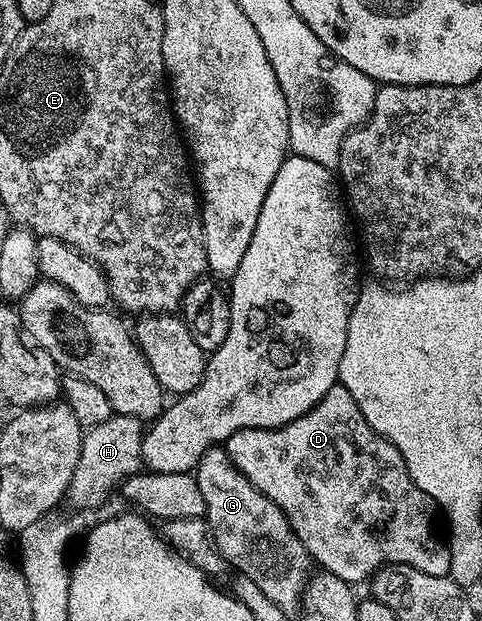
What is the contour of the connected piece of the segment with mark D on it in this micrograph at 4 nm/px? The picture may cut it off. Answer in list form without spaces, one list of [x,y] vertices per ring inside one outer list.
[[[339,383],[332,385],[330,391],[326,391],[326,395],[322,395],[322,399],[312,409],[290,423],[279,425],[276,429],[240,429],[237,433],[231,433],[227,439],[226,448],[228,457],[238,467],[238,471],[242,471],[242,475],[246,475],[246,479],[250,479],[250,483],[254,483],[254,487],[258,487],[258,491],[262,491],[262,495],[269,497],[284,512],[294,535],[298,535],[302,547],[306,547],[309,558],[315,564],[317,561],[320,564],[317,566],[323,572],[338,575],[338,579],[349,583],[367,582],[377,569],[382,569],[385,565],[409,565],[418,571],[426,571],[426,575],[448,576],[450,551],[442,540],[441,534],[440,537],[436,534],[436,517],[438,521],[436,502],[429,499],[426,491],[422,491],[418,487],[418,483],[414,483],[414,479],[410,479],[410,471],[406,471],[406,463],[402,459],[398,447],[394,447],[394,443],[390,443],[382,435],[378,435],[370,427],[370,423],[366,423],[358,403],[354,403],[354,395],[350,395],[350,391],[346,391],[344,385]]]

